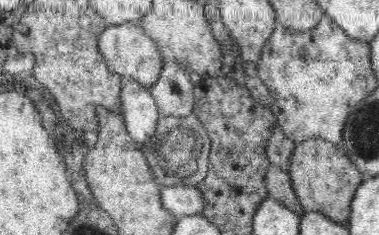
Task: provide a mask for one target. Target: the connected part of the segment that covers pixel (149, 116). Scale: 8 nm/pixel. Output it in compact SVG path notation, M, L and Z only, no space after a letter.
M122 76L121 101L128 134L141 146L154 136L160 117L159 107L150 90L137 80Z

